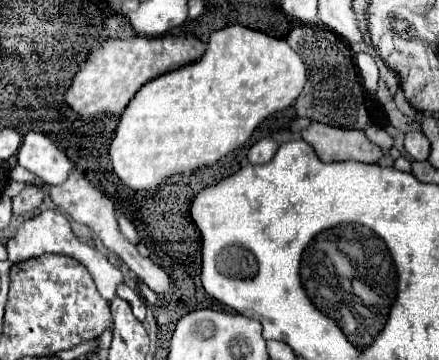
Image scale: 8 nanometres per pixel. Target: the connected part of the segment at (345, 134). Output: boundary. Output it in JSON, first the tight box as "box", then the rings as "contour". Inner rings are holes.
{"box":[301,123,383,163],"contour":[[[311,123],[301,131],[301,137],[315,149],[317,157],[325,163],[331,161],[361,161],[377,163],[383,151],[371,143],[363,131],[329,127],[323,123]]]}

